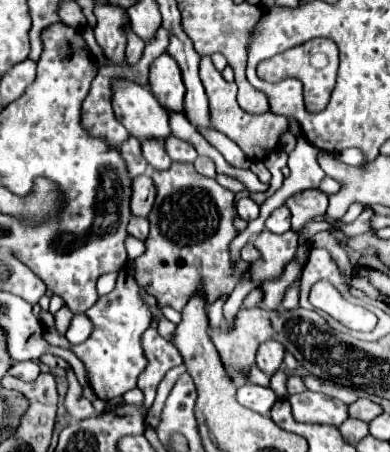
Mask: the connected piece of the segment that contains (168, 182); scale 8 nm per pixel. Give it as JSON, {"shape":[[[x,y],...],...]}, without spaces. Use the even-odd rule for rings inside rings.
{"shape":[[[173,163],[169,171],[161,171],[161,173],[155,171],[151,177],[157,189],[157,197],[155,197],[155,205],[151,213],[147,215],[151,225],[151,231],[145,239],[147,251],[135,259],[137,283],[145,287],[157,299],[161,307],[171,305],[175,311],[183,311],[189,299],[197,293],[203,295],[207,307],[213,305],[219,297],[229,297],[233,289],[237,287],[237,283],[249,271],[249,263],[245,263],[243,259],[233,261],[229,251],[231,241],[237,237],[237,229],[233,223],[237,217],[235,195],[229,189],[221,187],[215,179],[199,175],[193,165],[181,167],[181,163]]]}

